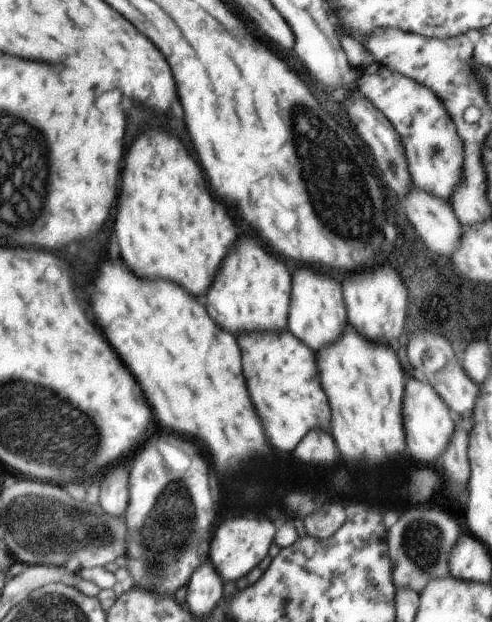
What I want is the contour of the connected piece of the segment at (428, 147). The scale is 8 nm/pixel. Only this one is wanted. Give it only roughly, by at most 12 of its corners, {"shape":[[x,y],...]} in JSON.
{"shape":[[387,66],[359,92],[399,135],[412,185],[449,201],[462,142],[442,102]]}

